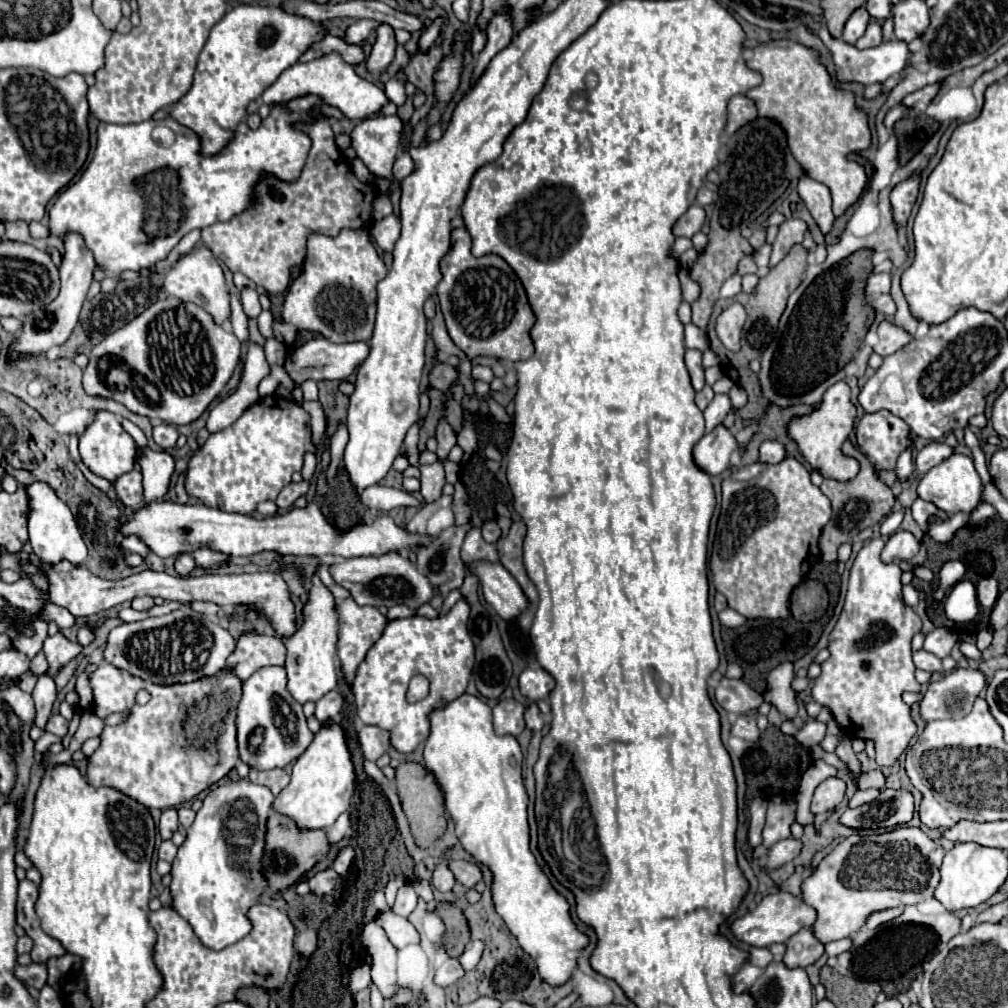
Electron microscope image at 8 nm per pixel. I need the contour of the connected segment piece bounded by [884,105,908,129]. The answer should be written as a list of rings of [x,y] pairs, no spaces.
[[[896,105],[896,107],[892,107],[892,109],[886,113],[886,117],[884,117],[884,125],[886,125],[886,129],[893,128],[894,123],[896,123],[904,113],[908,113],[908,109],[906,109],[904,105]]]

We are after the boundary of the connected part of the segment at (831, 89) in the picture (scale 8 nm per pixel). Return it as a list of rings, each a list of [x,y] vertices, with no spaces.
[[[790,39],[754,47],[746,65],[762,75],[762,83],[746,91],[746,97],[756,103],[760,117],[768,117],[784,127],[794,159],[808,177],[830,189],[833,214],[836,218],[841,216],[860,199],[868,182],[865,170],[854,170],[852,161],[846,157],[852,151],[870,147],[868,119],[854,107],[854,95],[836,89],[818,55]]]

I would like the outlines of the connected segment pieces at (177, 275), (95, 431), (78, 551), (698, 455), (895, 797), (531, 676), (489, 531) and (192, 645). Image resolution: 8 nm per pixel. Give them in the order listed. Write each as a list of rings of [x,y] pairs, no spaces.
[[[198,241],[186,255],[182,255],[176,261],[176,265],[164,277],[164,289],[170,295],[174,295],[174,297],[178,297],[182,301],[190,301],[190,303],[200,305],[220,325],[230,319],[230,297],[228,297],[226,281],[224,281],[222,269],[220,269],[214,253],[208,249],[208,245],[204,241]]]
[[[98,411],[94,415],[92,425],[80,437],[80,459],[94,475],[108,479],[114,485],[120,475],[130,473],[134,469],[134,463],[136,463],[134,447],[136,447],[134,439],[122,429],[120,421],[108,411]]]
[[[32,483],[26,487],[30,497],[30,517],[28,517],[28,533],[30,545],[36,557],[46,565],[56,565],[58,561],[70,561],[72,565],[82,565],[86,561],[86,543],[82,541],[80,529],[70,513],[70,509],[54,495],[54,491],[46,483]]]
[[[716,427],[712,433],[706,433],[694,447],[694,463],[708,475],[720,475],[726,467],[728,467],[728,461],[730,461],[730,455],[738,449],[738,443],[732,435],[732,431],[728,431],[726,427]]]
[[[884,789],[870,805],[866,803],[856,809],[846,809],[838,823],[852,829],[892,829],[896,825],[908,823],[912,813],[914,801],[908,791]]]
[[[544,669],[522,671],[518,684],[521,694],[534,702],[548,697],[548,693],[554,689],[554,679]]]
[[[488,521],[482,525],[482,537],[488,541],[488,543],[496,543],[500,539],[500,529],[496,525],[496,521]]]
[[[176,609],[162,617],[148,617],[136,623],[122,623],[108,633],[104,661],[142,681],[156,685],[190,683],[202,677],[214,677],[222,671],[228,655],[234,651],[234,637],[214,621],[192,609]]]

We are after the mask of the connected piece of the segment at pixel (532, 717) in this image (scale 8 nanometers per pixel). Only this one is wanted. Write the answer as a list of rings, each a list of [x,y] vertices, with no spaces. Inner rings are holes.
[[[530,705],[530,707],[526,709],[526,713],[524,713],[524,721],[526,721],[526,727],[532,729],[532,731],[540,731],[542,725],[544,725],[542,715],[540,715],[540,711],[538,711],[536,705]]]

